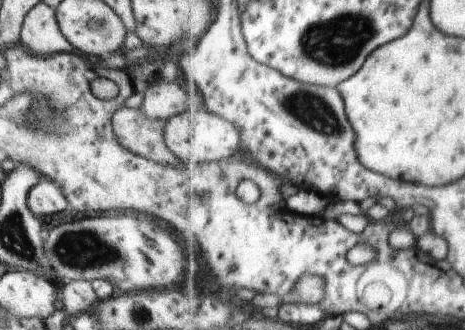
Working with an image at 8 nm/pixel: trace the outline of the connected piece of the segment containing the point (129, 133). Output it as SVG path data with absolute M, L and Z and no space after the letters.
M127 106L116 110L112 118L115 135L127 150L159 164L177 166L182 162L165 144L165 124L165 120L147 118L141 108Z

